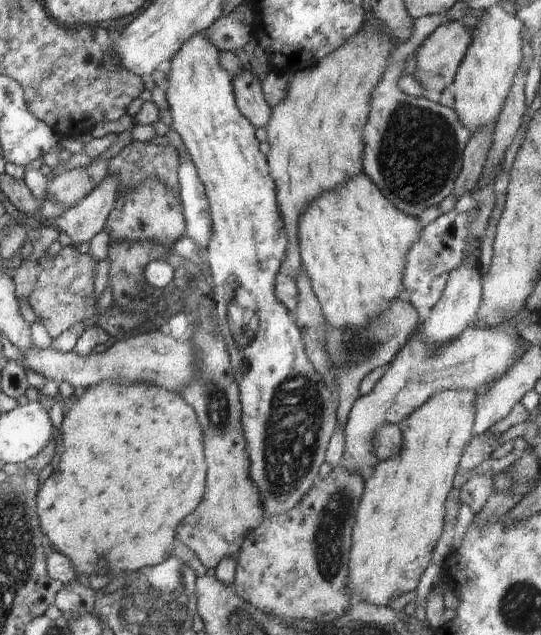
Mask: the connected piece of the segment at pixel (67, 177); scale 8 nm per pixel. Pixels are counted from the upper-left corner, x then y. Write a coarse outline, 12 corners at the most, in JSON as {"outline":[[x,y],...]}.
{"outline":[[86,167],[47,182],[47,197],[75,206],[95,187]]}

